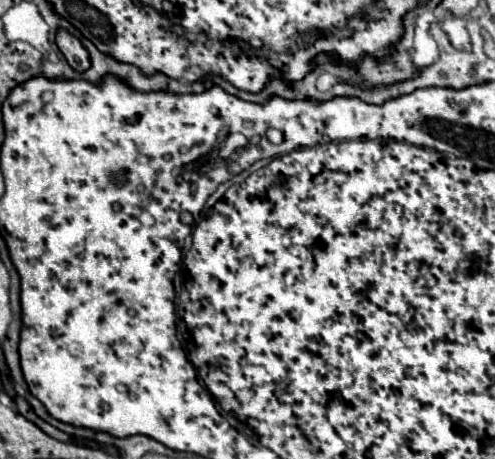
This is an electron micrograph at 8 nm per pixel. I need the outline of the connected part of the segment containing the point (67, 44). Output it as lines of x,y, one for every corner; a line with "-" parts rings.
59,30
57,32
57,46
59,50
63,52
65,60
69,62
69,66
75,70
75,72
85,72
91,68
91,60
89,60
89,52
83,48
83,44
73,38
69,32
65,30

